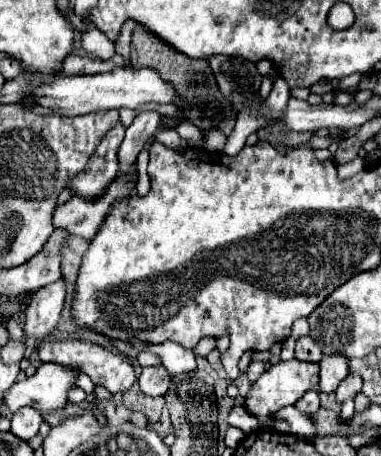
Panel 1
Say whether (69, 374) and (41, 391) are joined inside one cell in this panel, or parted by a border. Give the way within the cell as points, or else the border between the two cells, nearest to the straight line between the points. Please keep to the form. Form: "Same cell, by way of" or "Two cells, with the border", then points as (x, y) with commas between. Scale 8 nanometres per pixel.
Same cell, by way of (45, 392)

